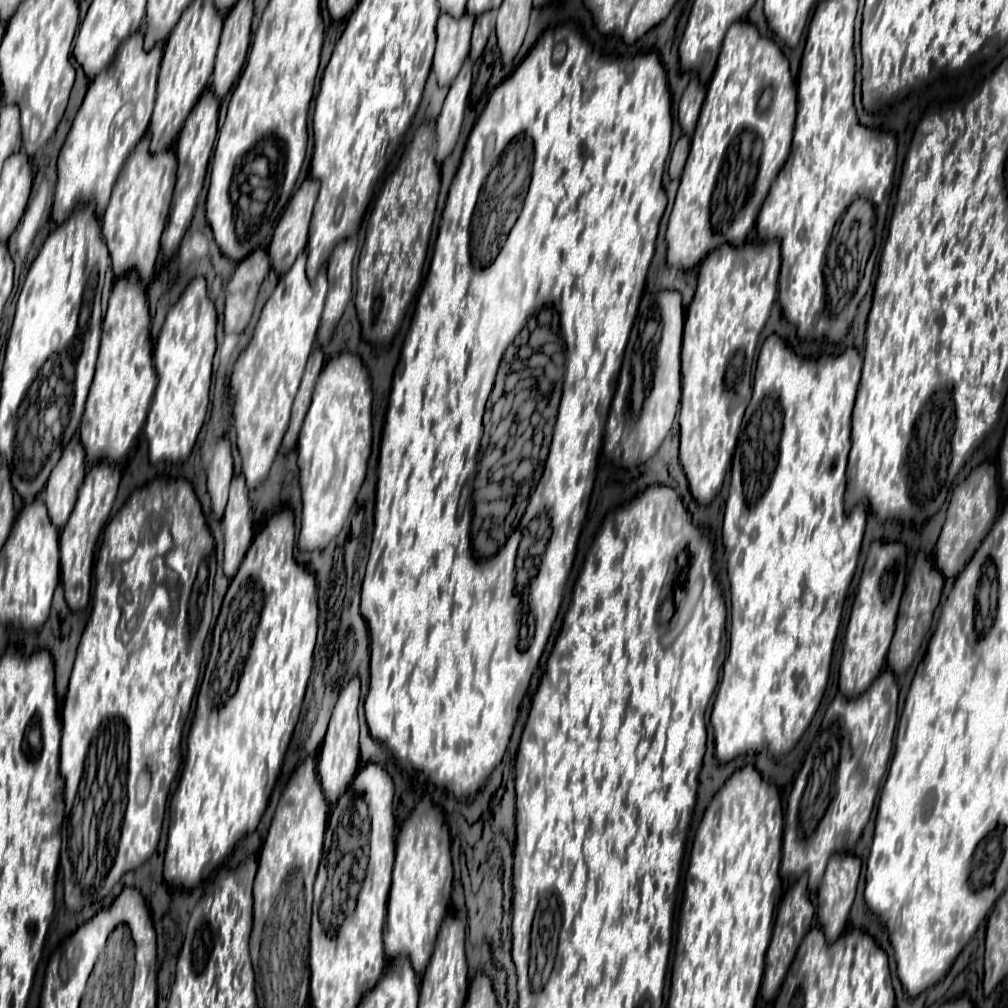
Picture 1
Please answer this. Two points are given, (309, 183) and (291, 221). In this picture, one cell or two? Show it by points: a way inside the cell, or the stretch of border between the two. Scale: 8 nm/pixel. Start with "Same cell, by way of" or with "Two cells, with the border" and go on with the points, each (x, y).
Same cell, by way of (301, 202)

